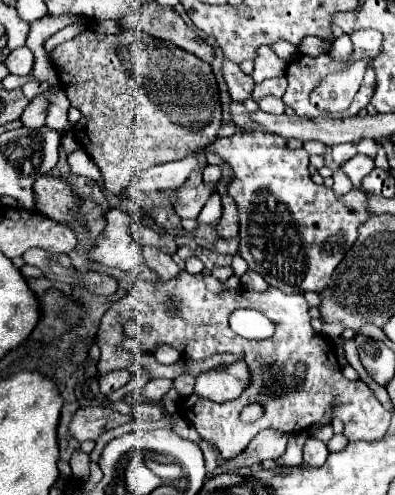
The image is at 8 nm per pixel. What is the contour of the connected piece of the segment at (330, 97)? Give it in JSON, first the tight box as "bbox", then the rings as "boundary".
{"bbox":[311,62,364,113],"boundary":[[[353,62],[343,72],[327,76],[311,94],[311,104],[330,113],[346,110],[360,87],[364,72],[363,62]]]}

